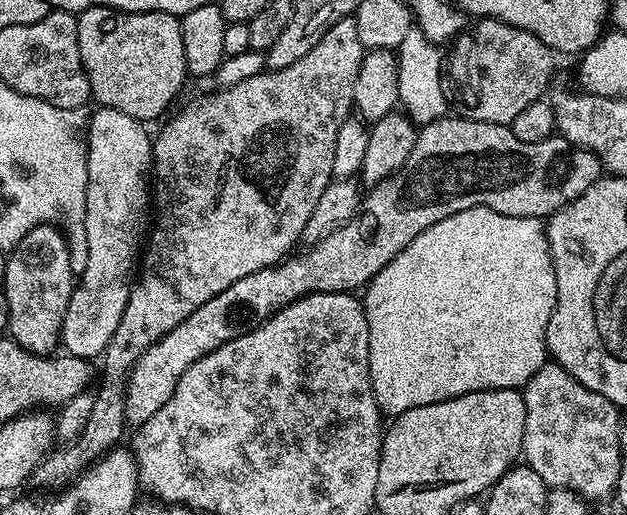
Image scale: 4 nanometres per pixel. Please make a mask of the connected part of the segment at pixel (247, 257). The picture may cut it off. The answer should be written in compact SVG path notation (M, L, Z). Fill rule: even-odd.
M345 17L344 19L340 19L340 23L336 23L334 26L332 26L332 28L330 28L330 30L326 32L325 35L323 35L323 37L320 39L320 43L316 43L316 47L312 47L312 51L308 51L308 55L304 55L304 59L296 59L296 63L292 63L292 67L263 71L257 73L256 75L252 75L252 79L244 79L235 85L227 85L219 88L217 90L219 93L214 93L211 95L211 97L204 98L203 101L194 101L190 106L187 107L187 109L180 110L179 113L176 114L175 117L172 118L171 121L159 131L159 133L156 133L156 136L153 138L154 164L152 166L152 228L149 230L148 240L144 245L144 256L141 258L140 268L136 273L136 280L130 286L130 298L124 307L124 315L120 315L120 323L116 327L116 331L112 335L112 339L108 343L106 352L100 361L100 364L103 365L103 369L100 369L101 374L102 371L105 374L102 379L102 387L96 391L94 406L92 407L92 415L88 415L88 423L84 427L84 431L80 431L80 435L74 441L58 447L62 449L55 448L42 458L42 462L40 462L40 464L34 468L34 476L32 478L33 484L36 483L38 485L43 485L43 487L46 488L46 491L61 490L63 487L69 485L70 482L77 481L78 476L80 476L83 471L89 469L90 466L97 463L98 460L107 453L107 451L115 448L115 446L121 442L118 440L121 439L122 432L124 432L125 429L128 429L128 422L126 419L126 382L129 378L131 369L133 369L134 364L136 364L136 362L142 358L144 351L148 347L152 347L152 343L156 343L164 335L168 335L172 331L172 327L180 327L180 323L184 323L188 319L188 315L192 315L192 311L196 311L196 307L204 307L204 303L208 303L208 299L212 299L216 295L220 295L220 291L224 291L228 287L232 287L232 283L237 283L239 279L244 279L244 275L252 275L256 271L268 269L279 264L279 262L281 262L283 258L285 258L287 254L291 252L291 250L293 250L290 248L292 248L294 244L299 244L299 242L302 241L302 232L304 231L304 227L308 223L308 219L312 216L312 211L316 207L316 203L319 201L320 195L324 195L324 187L328 187L328 183L334 177L334 172L332 171L332 150L336 147L336 131L340 131L340 123L344 123L346 118L351 116L352 110L354 109L354 88L356 87L356 75L360 71L360 63L362 62L363 56L364 48L360 41L355 18Z

